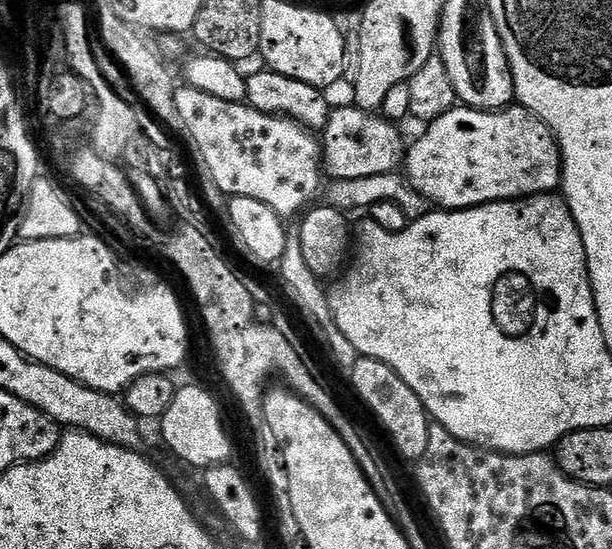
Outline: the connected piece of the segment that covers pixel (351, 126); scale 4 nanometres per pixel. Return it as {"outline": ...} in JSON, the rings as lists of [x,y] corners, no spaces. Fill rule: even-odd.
{"outline":[[[353,103],[331,108],[330,118],[324,130],[324,173],[327,178],[335,177],[338,183],[368,179],[368,175],[384,175],[393,173],[399,168],[404,157],[402,137],[398,134],[399,126],[395,122],[387,121],[378,113],[369,113],[358,108]]]}

